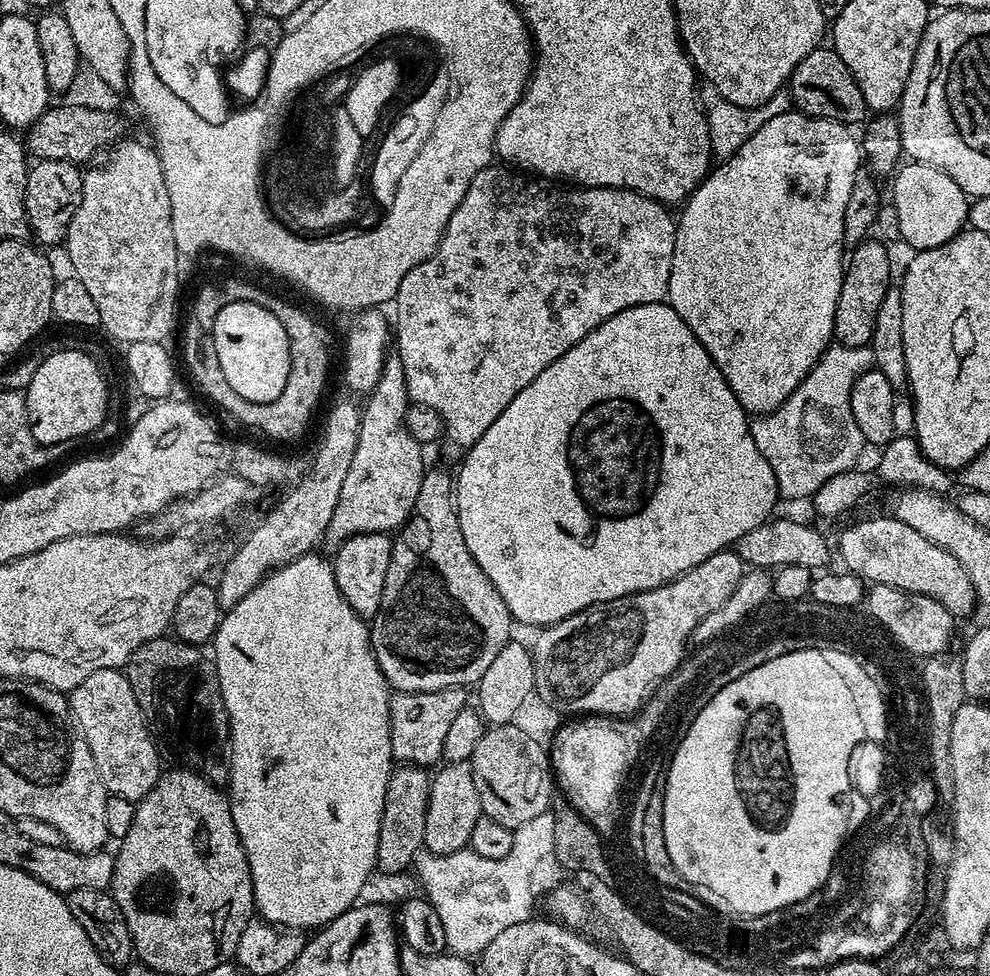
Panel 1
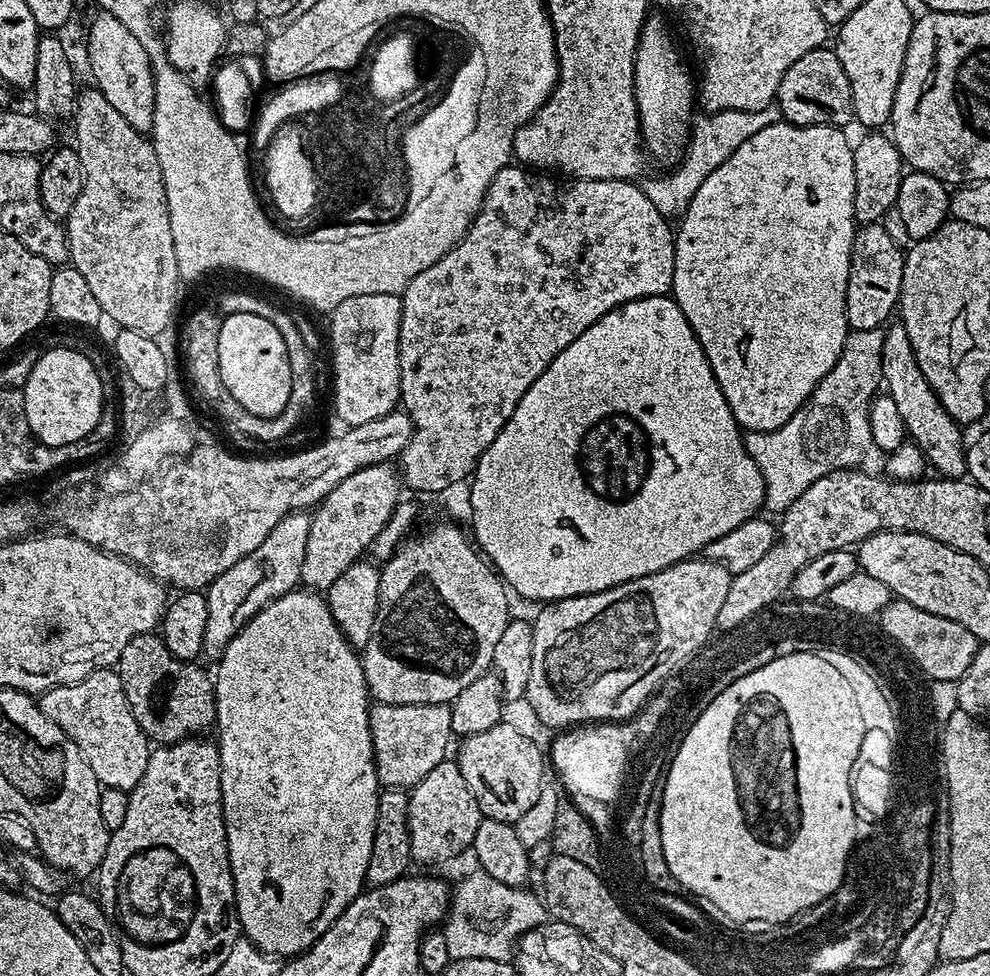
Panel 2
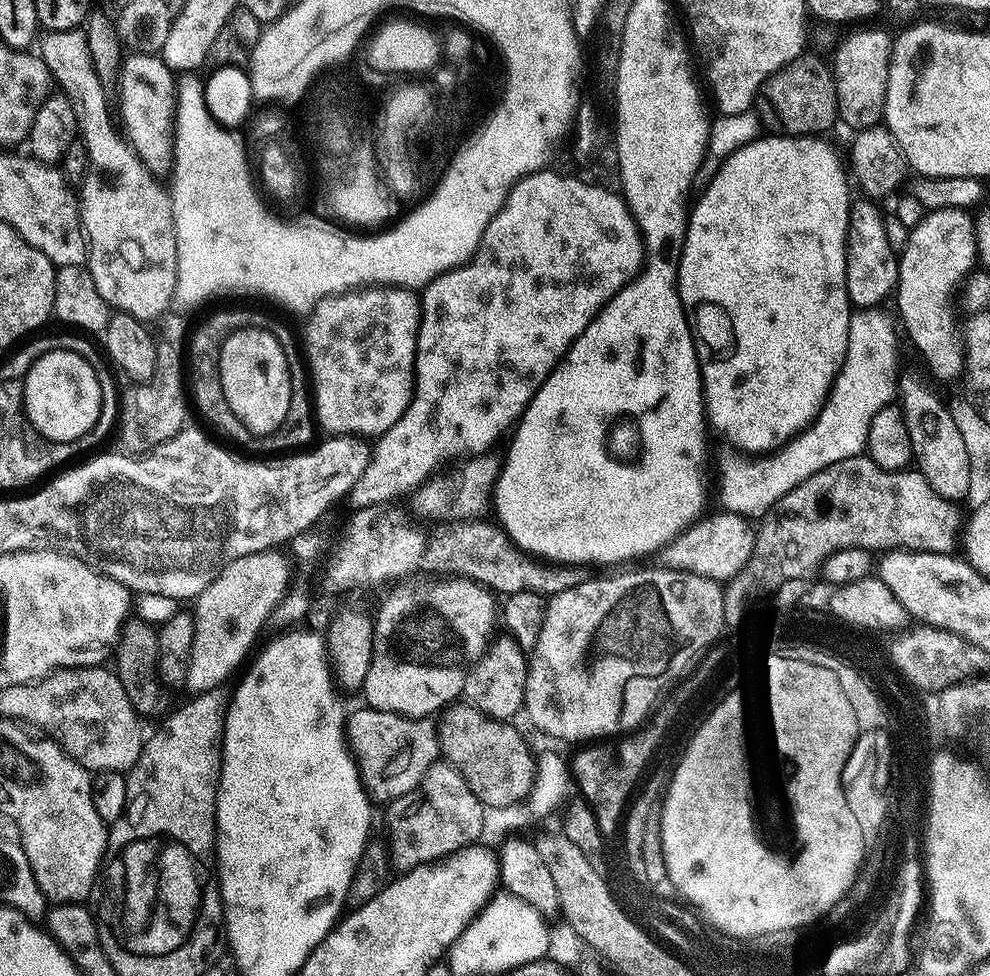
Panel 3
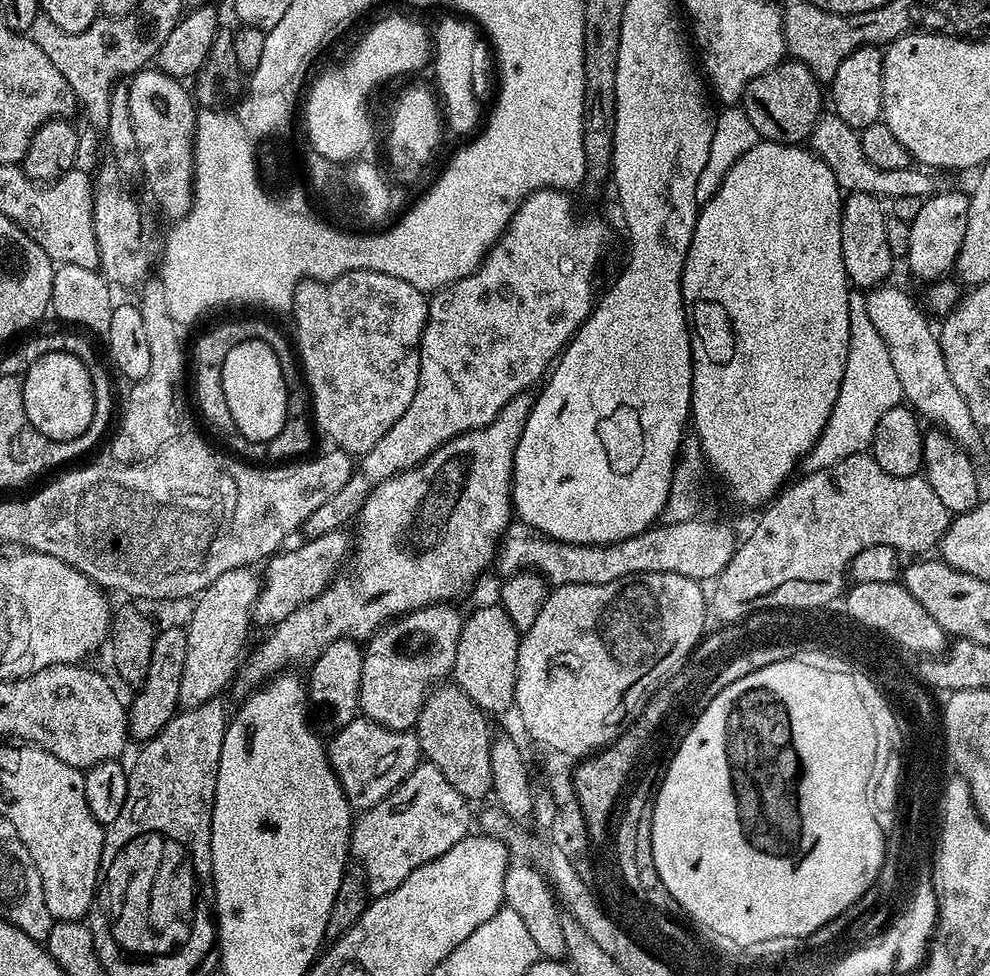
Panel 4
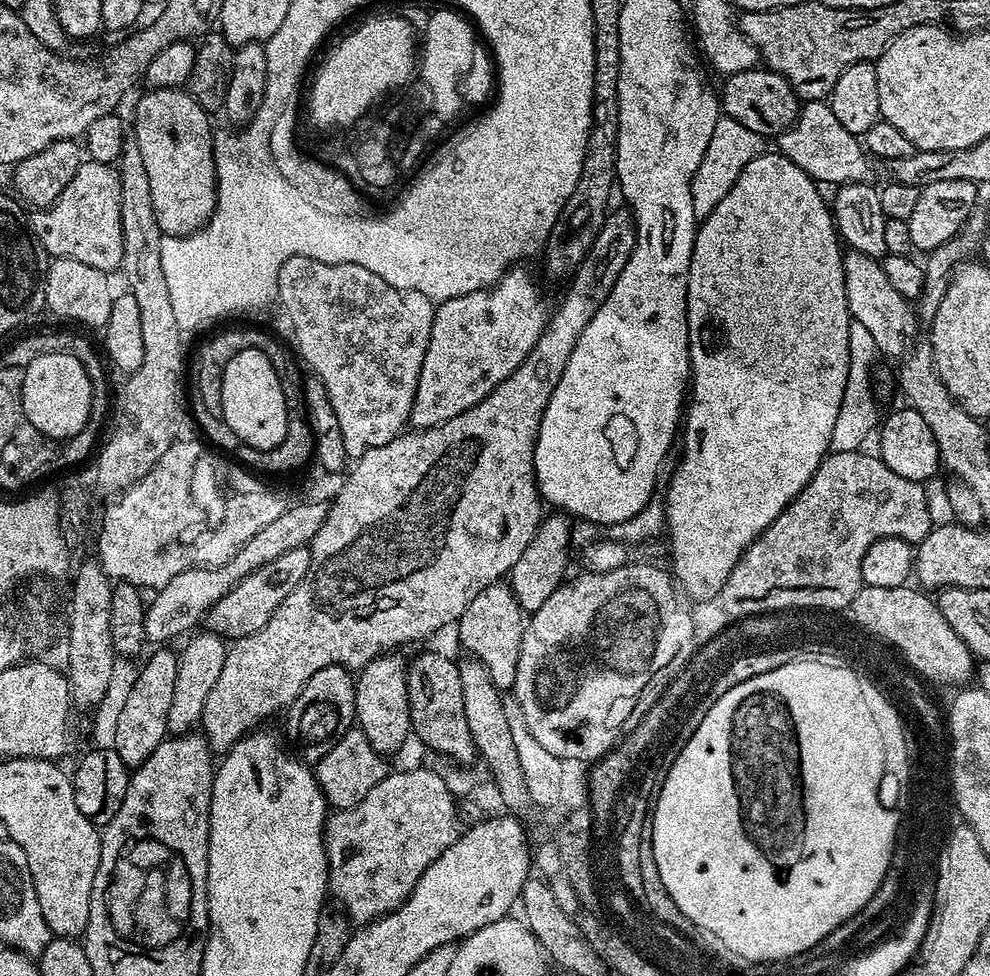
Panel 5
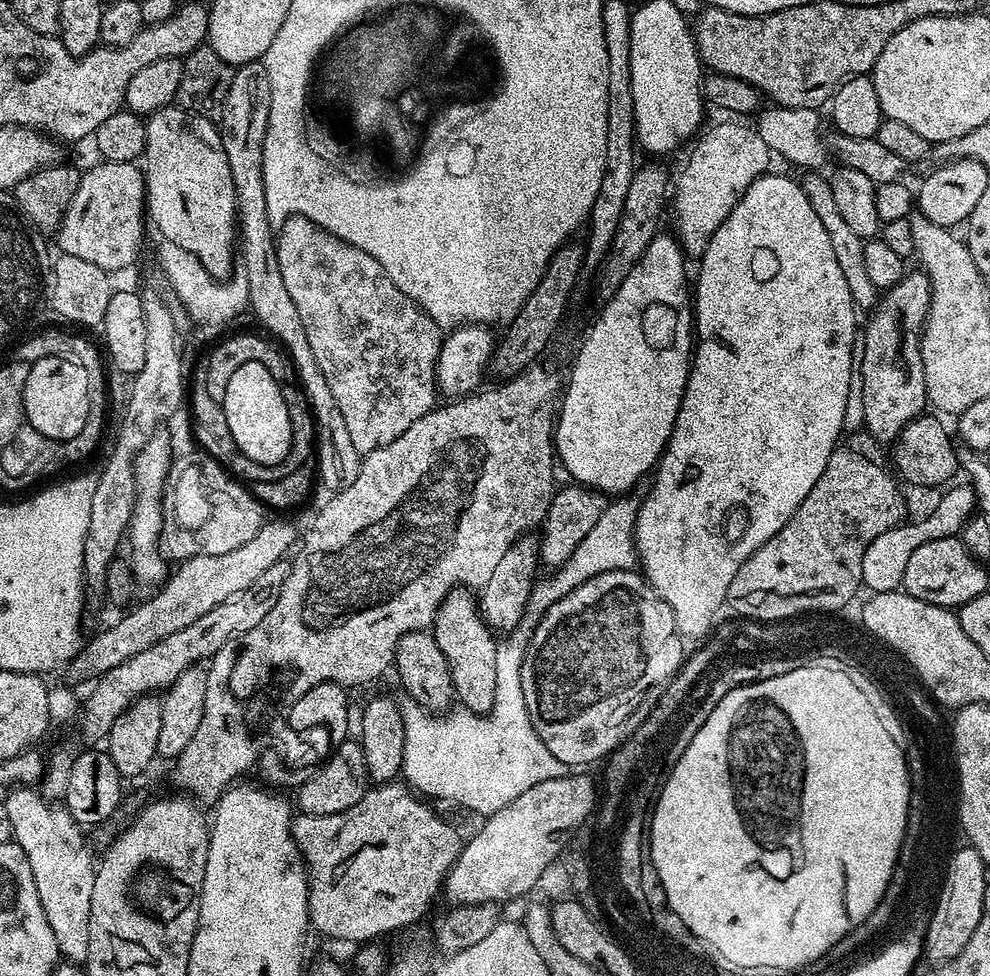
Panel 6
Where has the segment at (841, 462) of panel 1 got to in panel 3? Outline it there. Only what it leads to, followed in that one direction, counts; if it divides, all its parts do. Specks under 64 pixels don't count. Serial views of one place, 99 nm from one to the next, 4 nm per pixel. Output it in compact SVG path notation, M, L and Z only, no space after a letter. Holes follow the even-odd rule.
M855 309L847 334L847 352L828 393L827 402L803 432L773 453L748 460L740 468L724 468L718 482L718 498L723 511L738 513L751 520L766 517L777 502L795 486L835 462L861 455L866 449L870 423L883 406L893 403L898 394L898 348L891 320L881 309Z

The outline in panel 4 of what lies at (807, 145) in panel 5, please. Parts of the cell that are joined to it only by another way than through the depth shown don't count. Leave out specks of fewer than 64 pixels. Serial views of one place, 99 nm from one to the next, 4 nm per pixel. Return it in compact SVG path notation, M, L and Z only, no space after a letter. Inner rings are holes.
M833 112L821 115L808 142L816 155L821 156L823 161L832 168L836 183L845 193L870 193L880 198L886 196L885 199L888 200L898 197L918 197L922 200L936 195L941 189L942 184L935 177L937 175L925 169L913 166L902 170L884 171L880 167L874 166L862 151L857 129L847 126L846 122L843 122L842 118L838 118Z

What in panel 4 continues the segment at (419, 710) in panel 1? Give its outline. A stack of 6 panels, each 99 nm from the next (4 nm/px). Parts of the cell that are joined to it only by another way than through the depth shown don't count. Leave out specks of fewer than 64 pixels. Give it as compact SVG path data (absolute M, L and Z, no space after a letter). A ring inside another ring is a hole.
M363 714L357 715L356 719L352 720L349 724L335 729L334 735L336 737L332 741L329 739L326 744L328 761L332 764L334 774L346 794L348 805L357 813L364 812L368 808L373 808L378 802L382 802L382 798L386 798L386 794L390 794L398 787L422 760L420 743L415 731L399 732L398 730L390 730L378 722L369 720Z

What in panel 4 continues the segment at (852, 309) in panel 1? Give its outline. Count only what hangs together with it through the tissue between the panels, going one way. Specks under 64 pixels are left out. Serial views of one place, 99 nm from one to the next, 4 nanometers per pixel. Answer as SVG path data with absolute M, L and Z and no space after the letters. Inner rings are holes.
M854 192L845 195L840 210L842 226L842 262L848 283L856 290L879 288L892 272L892 248L888 245L888 224L884 221L886 208L870 193Z

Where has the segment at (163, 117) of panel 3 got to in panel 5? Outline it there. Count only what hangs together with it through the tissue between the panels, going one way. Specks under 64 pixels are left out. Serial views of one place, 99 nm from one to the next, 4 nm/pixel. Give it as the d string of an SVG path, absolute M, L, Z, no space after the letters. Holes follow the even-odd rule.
M183 87L178 88L154 88L145 91L145 96L136 104L136 132L134 139L138 142L138 150L142 150L142 162L146 166L146 174L150 181L150 198L154 202L154 218L158 218L158 226L165 236L188 236L192 232L204 227L208 219L216 210L216 167L214 166L214 150L212 141L214 139L214 127L210 121L210 114Z

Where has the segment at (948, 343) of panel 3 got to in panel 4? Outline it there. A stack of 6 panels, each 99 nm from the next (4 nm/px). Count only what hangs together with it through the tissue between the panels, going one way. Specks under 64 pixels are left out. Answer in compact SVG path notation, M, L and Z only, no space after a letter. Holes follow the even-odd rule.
M940 190L936 195L927 197L918 210L918 218L914 218L908 232L908 268L923 282L931 282L947 277L953 271L956 255L962 246L962 238L966 234L966 216L968 215L968 196L960 192Z

